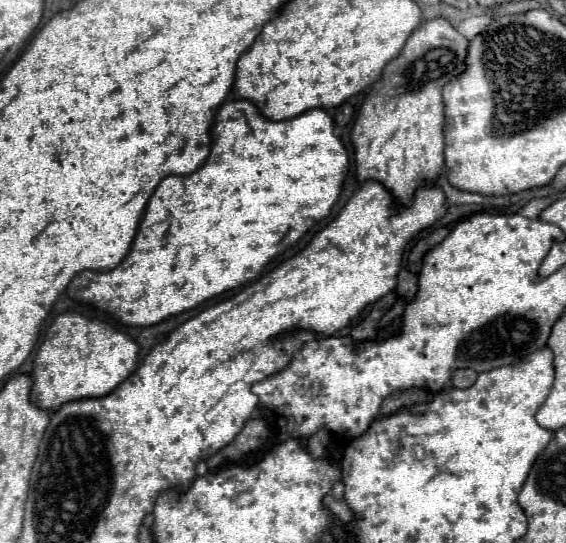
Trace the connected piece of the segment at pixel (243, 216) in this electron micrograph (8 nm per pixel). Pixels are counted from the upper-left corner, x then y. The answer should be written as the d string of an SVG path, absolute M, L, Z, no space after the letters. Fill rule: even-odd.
M227 99L217 111L213 147L207 163L191 175L169 175L147 203L145 217L129 255L111 271L83 271L67 287L67 295L111 313L123 325L149 327L167 317L191 311L201 303L251 283L263 267L295 245L317 221L331 213L349 173L349 153L333 133L333 119L323 109L293 119L265 119L253 101Z

